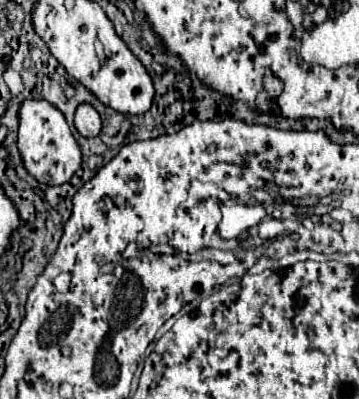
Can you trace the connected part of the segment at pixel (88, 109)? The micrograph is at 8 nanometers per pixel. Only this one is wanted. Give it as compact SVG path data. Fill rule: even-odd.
M80 105L76 109L76 117L74 117L76 129L82 137L98 137L100 129L102 129L102 121L100 115L96 113L96 109L92 105Z

